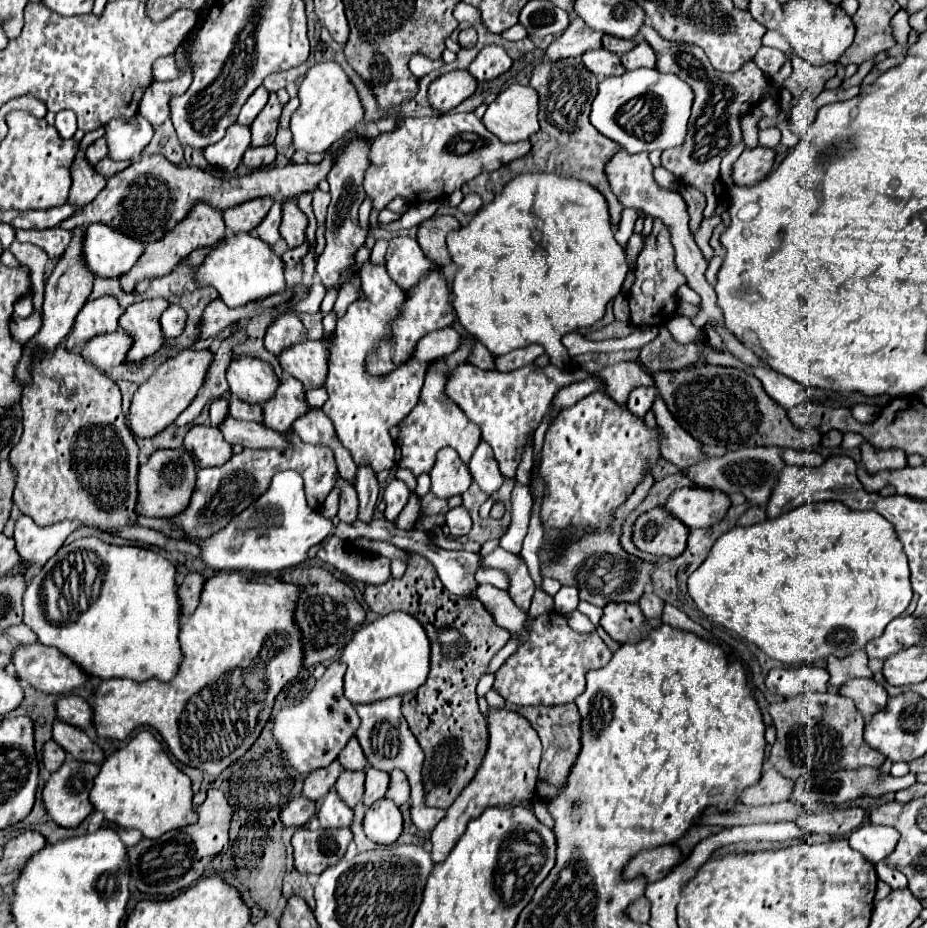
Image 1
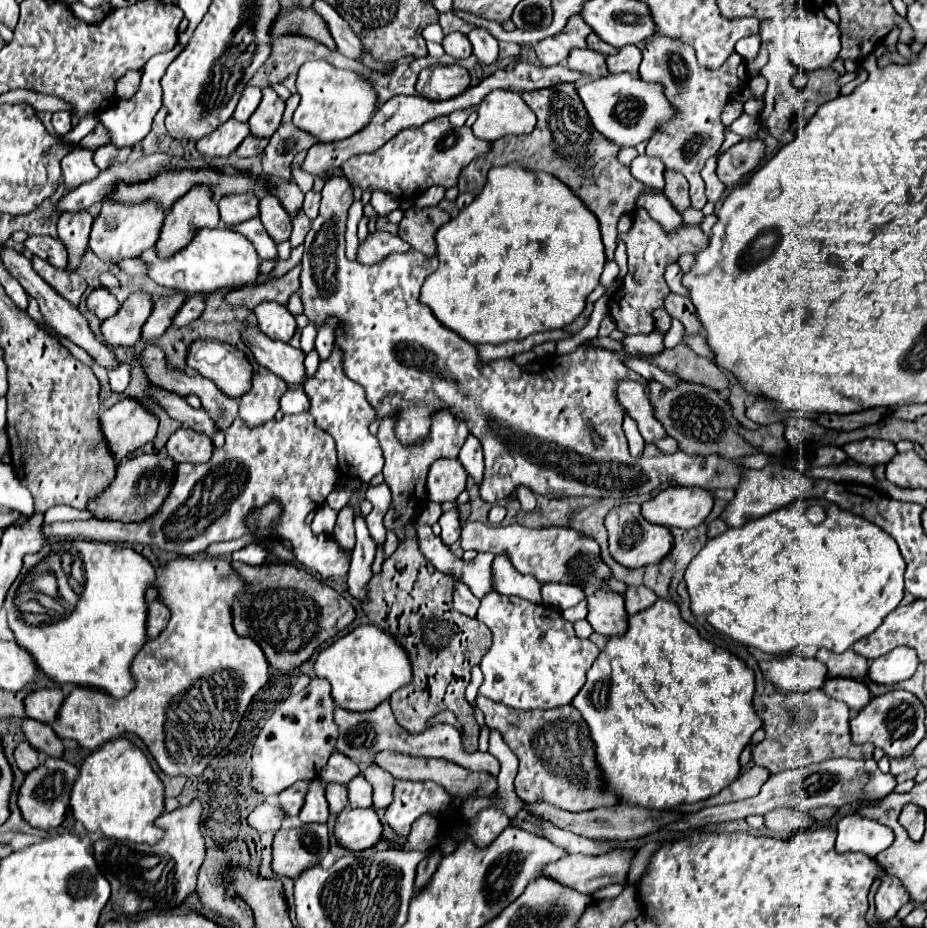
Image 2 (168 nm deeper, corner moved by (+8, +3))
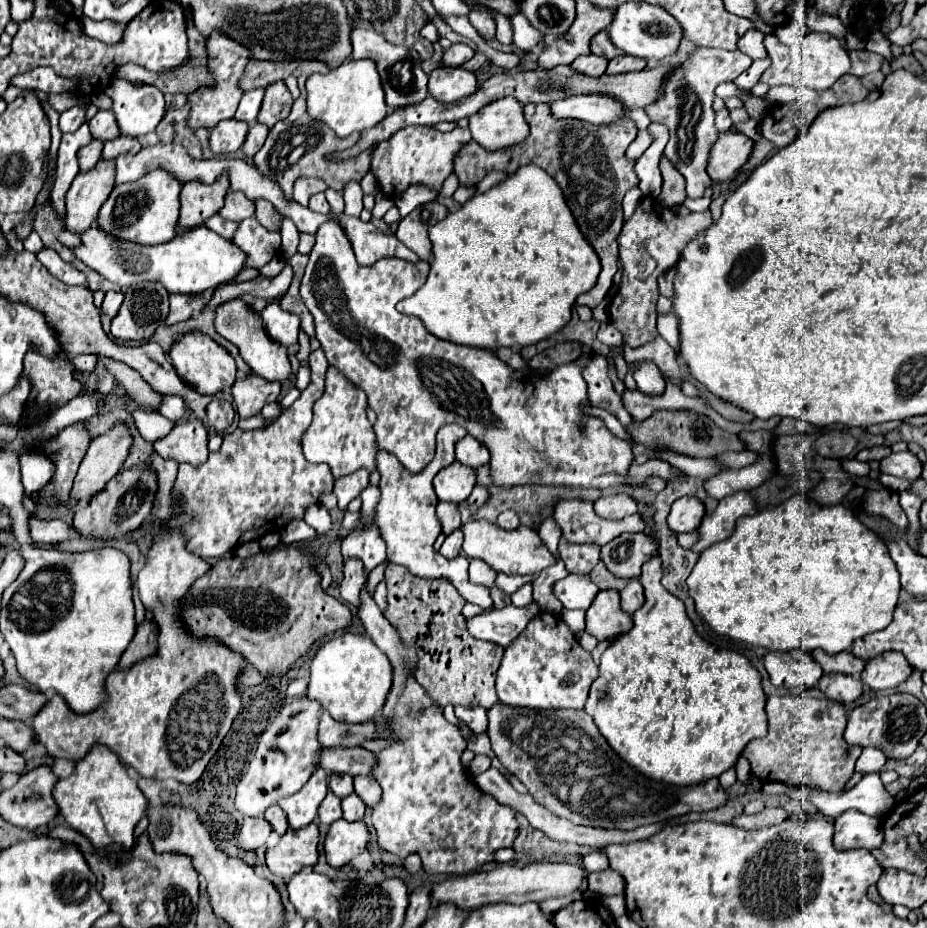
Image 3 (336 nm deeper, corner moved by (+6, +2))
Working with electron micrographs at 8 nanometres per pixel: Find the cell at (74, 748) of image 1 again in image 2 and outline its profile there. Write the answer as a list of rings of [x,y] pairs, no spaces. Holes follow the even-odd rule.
[[[24,719],[22,721],[22,733],[26,737],[26,741],[40,753],[50,755],[50,757],[62,757],[62,741],[54,735],[50,725],[38,723],[34,719]]]

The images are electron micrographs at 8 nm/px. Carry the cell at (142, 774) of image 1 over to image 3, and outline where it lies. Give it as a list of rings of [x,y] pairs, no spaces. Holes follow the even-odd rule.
[[[100,744],[90,748],[90,752],[78,762],[74,774],[58,782],[54,796],[60,814],[66,818],[70,828],[88,836],[96,848],[114,842],[132,848],[134,828],[148,810],[148,798],[138,788],[138,782],[130,778],[122,760]]]

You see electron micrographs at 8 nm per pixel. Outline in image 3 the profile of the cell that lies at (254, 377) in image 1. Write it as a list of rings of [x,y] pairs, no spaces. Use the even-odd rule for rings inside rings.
[[[192,332],[178,340],[170,350],[170,362],[178,376],[190,386],[194,386],[200,394],[216,394],[228,390],[236,380],[236,362],[230,352],[202,332]]]

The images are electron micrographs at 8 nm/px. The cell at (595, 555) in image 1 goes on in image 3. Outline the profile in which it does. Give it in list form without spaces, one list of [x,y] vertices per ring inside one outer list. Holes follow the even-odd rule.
[[[472,520],[462,526],[464,532],[464,544],[462,550],[468,558],[480,558],[488,566],[492,566],[498,572],[504,574],[540,574],[544,568],[556,564],[554,554],[546,548],[546,544],[540,540],[536,530],[528,526],[518,526],[516,530],[504,530],[496,524],[490,524],[486,520]]]

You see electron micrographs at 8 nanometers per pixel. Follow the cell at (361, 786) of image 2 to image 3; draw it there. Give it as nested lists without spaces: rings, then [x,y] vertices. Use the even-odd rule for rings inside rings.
[[[350,794],[348,798],[342,800],[342,810],[344,810],[344,818],[348,822],[354,822],[354,820],[362,820],[366,806],[364,806],[362,798],[358,798],[356,794]]]

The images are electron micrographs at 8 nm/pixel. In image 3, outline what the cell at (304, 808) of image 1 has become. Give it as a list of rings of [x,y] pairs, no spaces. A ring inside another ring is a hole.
[[[248,816],[244,818],[244,824],[238,834],[238,848],[256,850],[266,844],[266,838],[270,832],[272,832],[272,826],[264,816]]]

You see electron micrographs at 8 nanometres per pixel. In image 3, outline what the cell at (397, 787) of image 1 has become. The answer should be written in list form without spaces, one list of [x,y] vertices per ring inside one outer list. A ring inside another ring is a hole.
[[[356,776],[354,778],[354,792],[364,800],[366,806],[374,808],[382,800],[382,790],[376,778],[372,776]]]

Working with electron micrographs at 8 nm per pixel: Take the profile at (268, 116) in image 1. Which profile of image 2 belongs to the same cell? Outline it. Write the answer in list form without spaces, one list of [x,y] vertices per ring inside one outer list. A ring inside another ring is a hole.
[[[266,87],[262,93],[264,93],[264,97],[248,123],[250,123],[252,135],[270,137],[280,125],[280,119],[284,113],[284,101],[276,95],[276,91],[272,87]]]

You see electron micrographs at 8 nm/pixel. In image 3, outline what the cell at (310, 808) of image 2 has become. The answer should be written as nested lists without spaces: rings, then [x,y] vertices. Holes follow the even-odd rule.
[[[320,768],[316,770],[316,774],[312,774],[312,778],[304,784],[302,790],[298,790],[288,798],[282,798],[278,804],[284,808],[290,828],[298,830],[312,824],[318,818],[318,808],[326,792],[328,792],[328,780],[326,772]]]

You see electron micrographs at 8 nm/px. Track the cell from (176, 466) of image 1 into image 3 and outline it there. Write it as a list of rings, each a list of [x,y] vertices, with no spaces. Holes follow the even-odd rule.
[[[152,466],[142,468],[126,468],[118,472],[98,494],[90,498],[90,502],[76,506],[74,514],[74,528],[82,532],[84,536],[110,540],[110,538],[122,538],[124,534],[136,530],[142,526],[142,522],[150,516],[152,504],[158,494],[158,474]]]

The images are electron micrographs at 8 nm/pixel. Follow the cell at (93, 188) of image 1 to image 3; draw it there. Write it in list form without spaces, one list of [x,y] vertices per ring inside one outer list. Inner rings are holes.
[[[92,140],[88,146],[78,150],[78,164],[80,164],[80,172],[90,172],[98,160],[100,160],[100,150],[102,150],[102,142]]]

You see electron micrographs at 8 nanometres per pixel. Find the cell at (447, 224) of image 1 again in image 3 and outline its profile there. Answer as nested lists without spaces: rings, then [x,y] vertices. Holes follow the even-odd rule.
[[[428,202],[418,206],[414,212],[410,212],[406,218],[400,220],[396,238],[408,246],[412,252],[418,254],[420,260],[428,260],[432,254],[432,244],[428,238],[428,228],[436,222],[444,220],[448,216],[448,208],[440,202]]]

